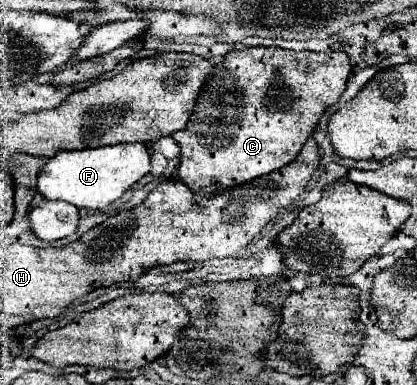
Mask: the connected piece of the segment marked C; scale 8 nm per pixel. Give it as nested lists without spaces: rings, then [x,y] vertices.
[[[279,47],[229,51],[201,87],[187,127],[171,137],[181,149],[177,179],[207,197],[277,171],[299,155],[321,115],[345,91],[351,73],[343,51],[313,53]]]

